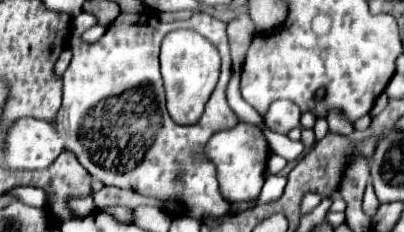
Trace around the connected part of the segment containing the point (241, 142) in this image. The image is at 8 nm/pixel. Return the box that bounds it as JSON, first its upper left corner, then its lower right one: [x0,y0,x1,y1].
[206,123,268,203]

